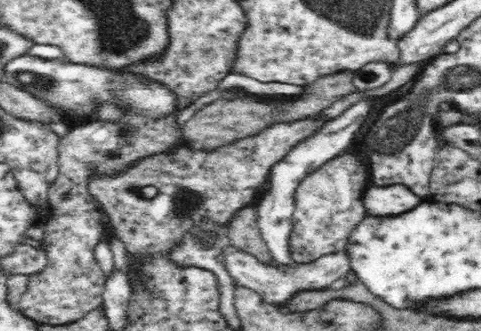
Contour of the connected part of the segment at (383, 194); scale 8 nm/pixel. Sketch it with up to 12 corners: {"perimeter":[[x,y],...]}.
{"perimeter":[[403,185],[368,187],[367,214],[396,216],[422,199]]}

